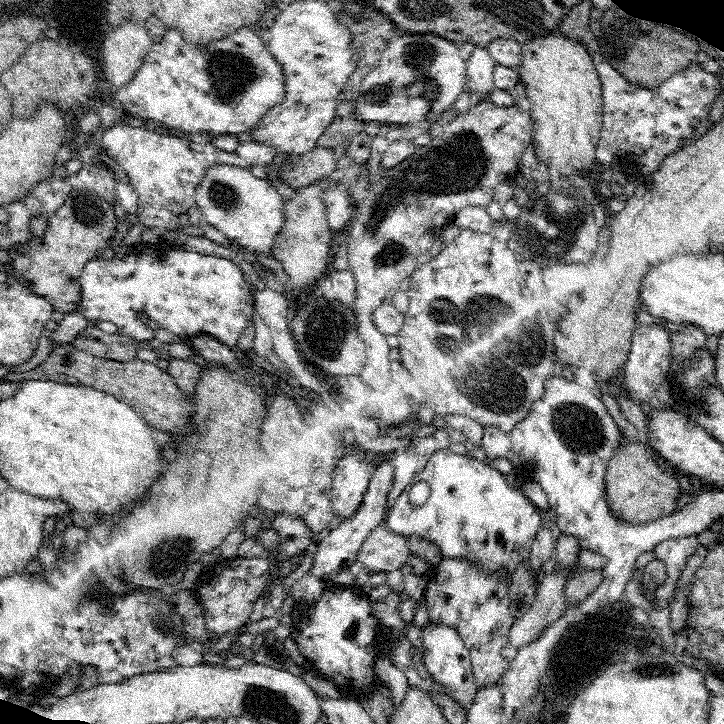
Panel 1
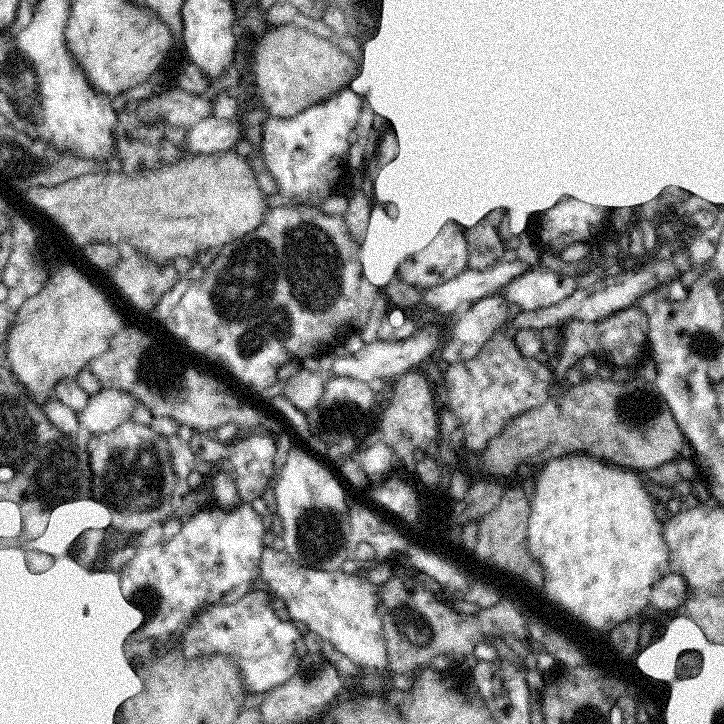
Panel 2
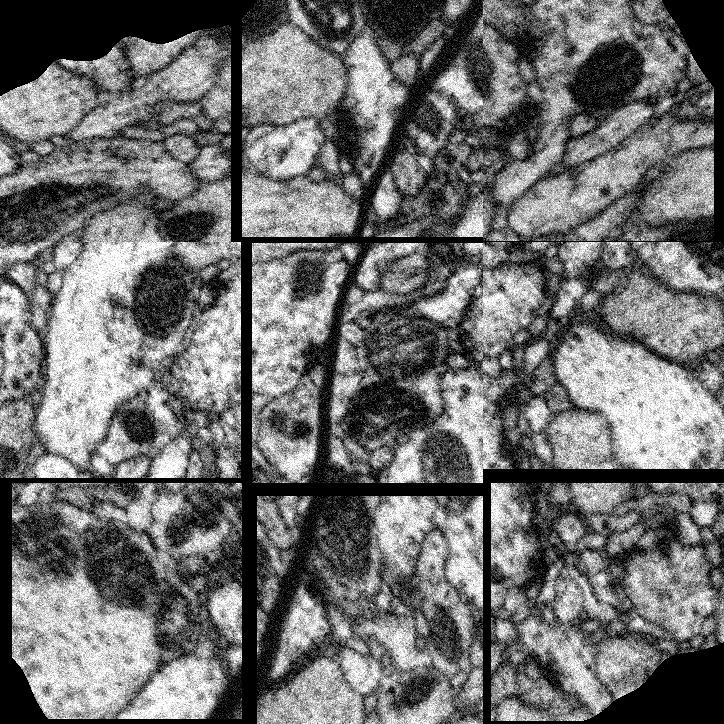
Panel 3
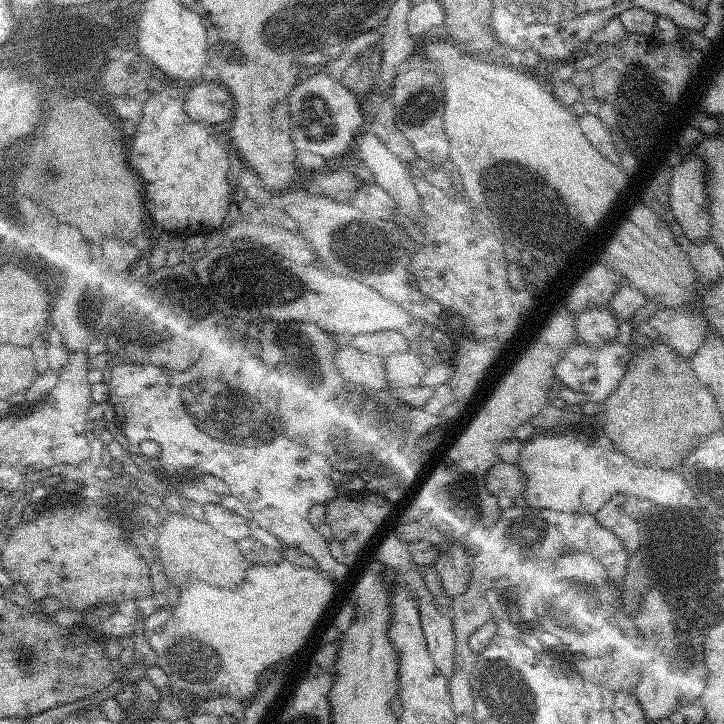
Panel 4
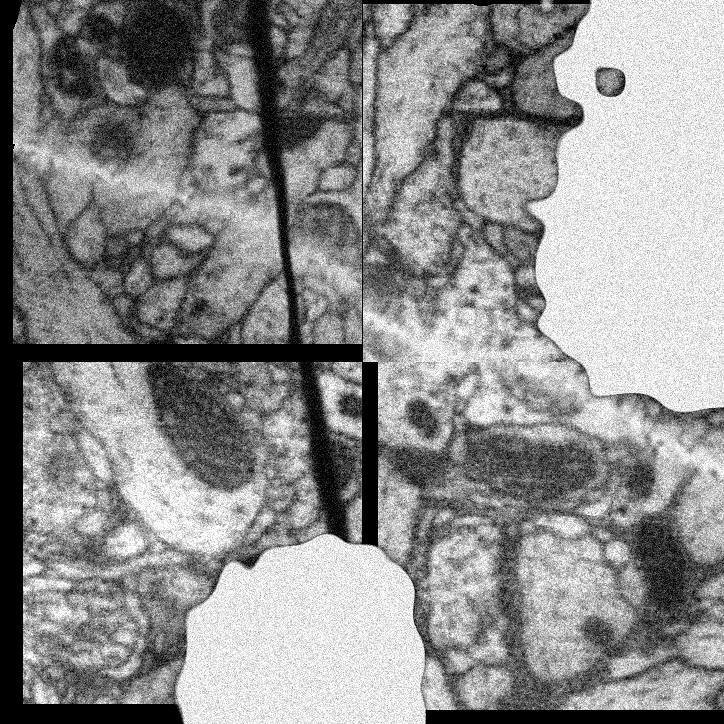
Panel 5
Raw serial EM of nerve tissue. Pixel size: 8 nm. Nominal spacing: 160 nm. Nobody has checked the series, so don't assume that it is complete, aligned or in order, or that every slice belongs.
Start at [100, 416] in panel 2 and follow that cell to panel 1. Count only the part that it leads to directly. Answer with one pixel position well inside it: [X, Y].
[480, 66]

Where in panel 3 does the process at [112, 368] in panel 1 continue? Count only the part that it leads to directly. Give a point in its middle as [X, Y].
[583, 459]

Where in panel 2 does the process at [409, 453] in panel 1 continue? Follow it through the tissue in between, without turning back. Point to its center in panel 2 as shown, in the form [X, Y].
[470, 286]

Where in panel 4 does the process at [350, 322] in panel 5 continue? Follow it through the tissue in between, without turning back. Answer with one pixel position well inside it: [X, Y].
[365, 369]

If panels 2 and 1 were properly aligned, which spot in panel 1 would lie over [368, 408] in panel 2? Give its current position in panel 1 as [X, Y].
[335, 365]

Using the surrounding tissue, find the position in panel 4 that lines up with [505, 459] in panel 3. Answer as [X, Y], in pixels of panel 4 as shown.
[207, 470]

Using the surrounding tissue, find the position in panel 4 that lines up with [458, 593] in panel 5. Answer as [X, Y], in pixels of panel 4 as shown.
[187, 167]

